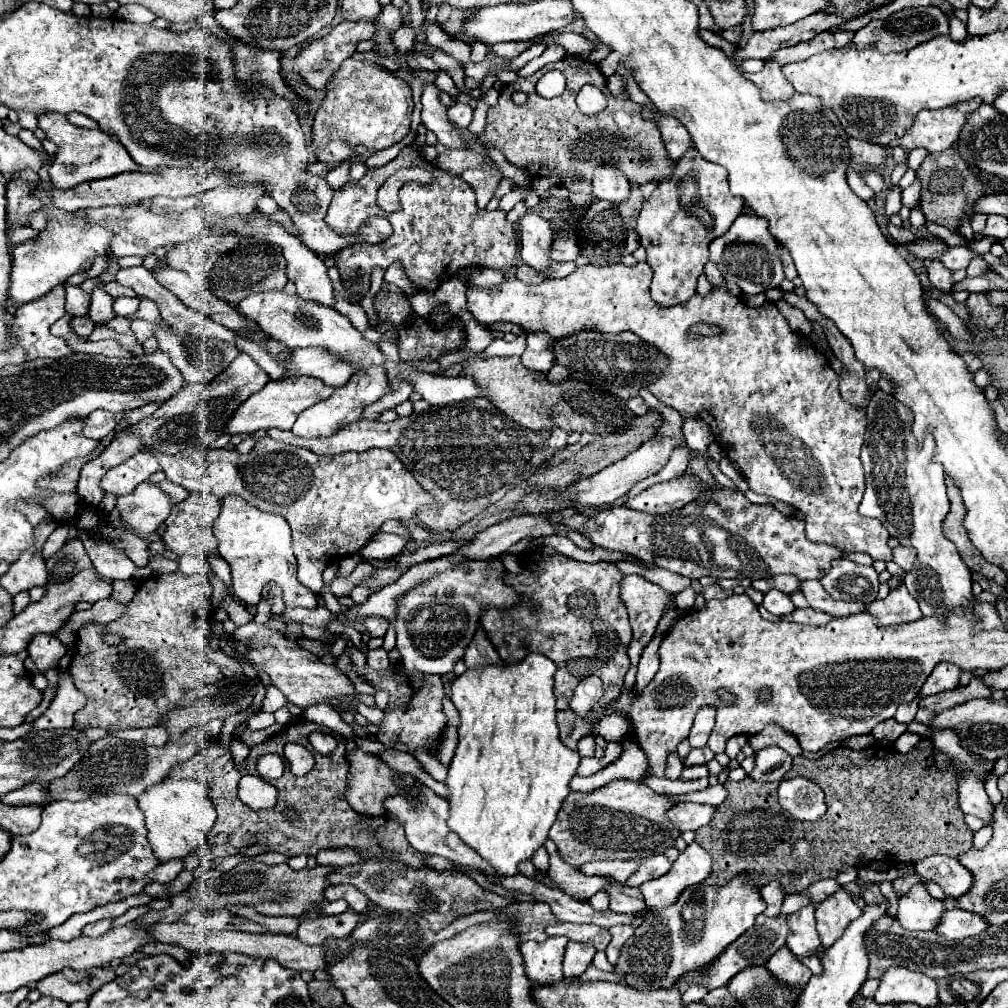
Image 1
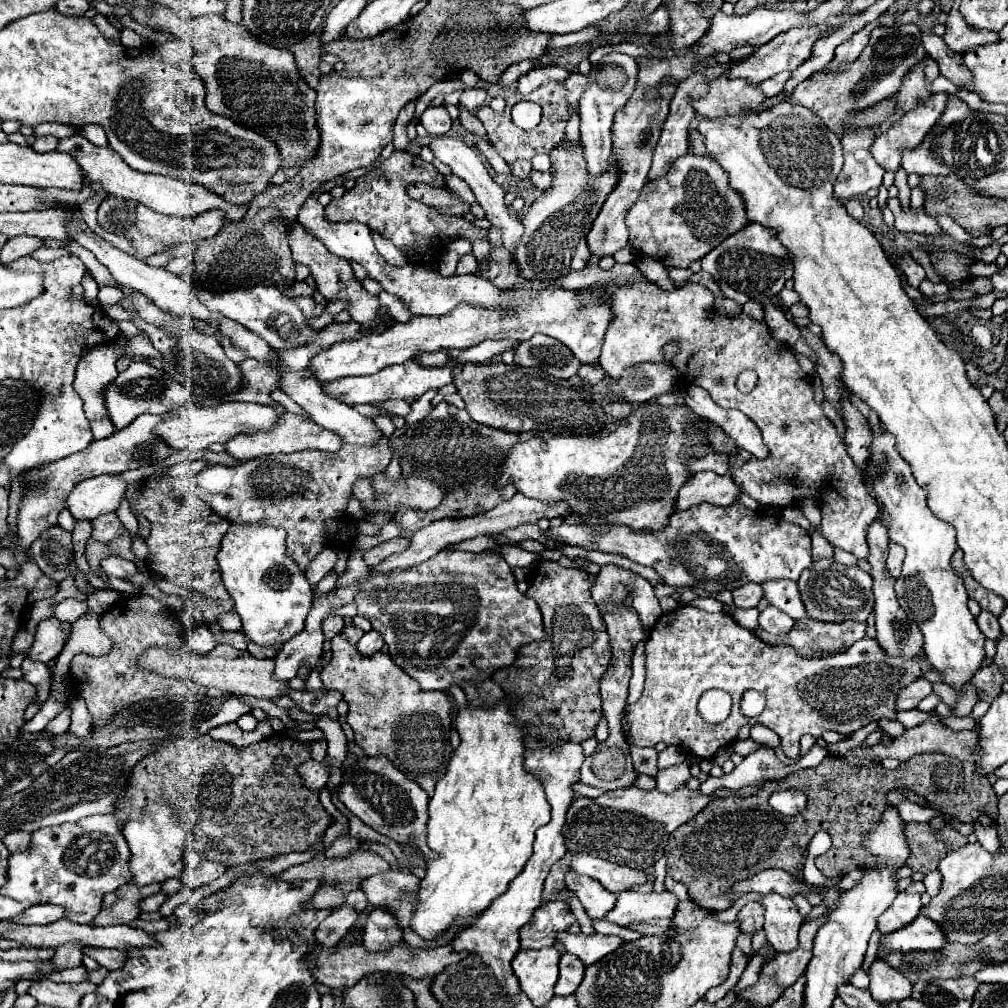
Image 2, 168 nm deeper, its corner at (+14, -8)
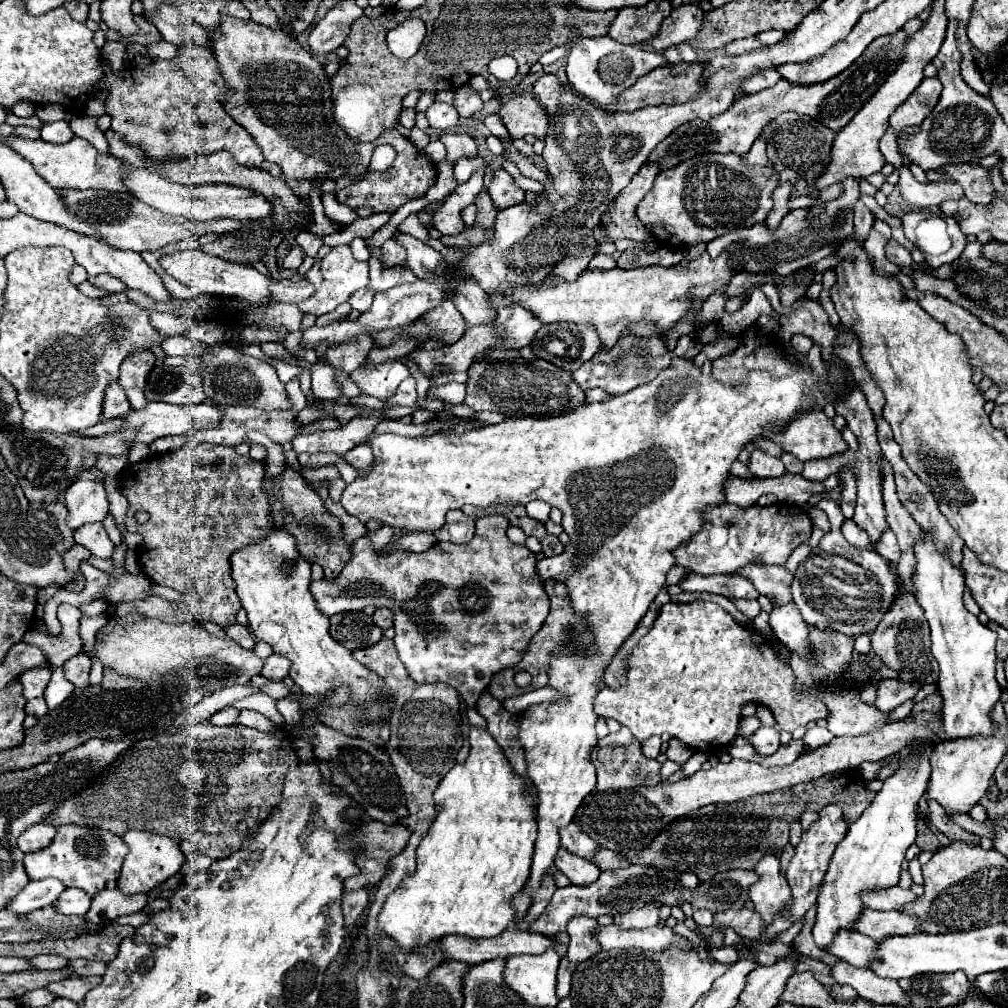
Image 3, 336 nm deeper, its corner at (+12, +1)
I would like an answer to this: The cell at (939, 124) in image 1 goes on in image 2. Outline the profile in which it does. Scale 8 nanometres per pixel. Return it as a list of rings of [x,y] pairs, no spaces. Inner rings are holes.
[[[934,93],[934,99],[930,99],[926,107],[916,107],[914,111],[908,111],[898,123],[894,123],[894,127],[876,137],[874,145],[870,147],[874,159],[884,169],[900,169],[902,153],[916,149],[924,141],[924,137],[942,117],[948,97],[948,93]]]

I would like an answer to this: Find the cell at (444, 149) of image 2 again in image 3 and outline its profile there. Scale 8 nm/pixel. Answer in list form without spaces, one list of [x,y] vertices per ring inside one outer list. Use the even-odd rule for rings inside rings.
[[[478,156],[478,158],[472,158],[472,160],[460,160],[456,162],[454,166],[454,178],[458,180],[458,184],[464,184],[476,170],[484,170],[484,160]]]

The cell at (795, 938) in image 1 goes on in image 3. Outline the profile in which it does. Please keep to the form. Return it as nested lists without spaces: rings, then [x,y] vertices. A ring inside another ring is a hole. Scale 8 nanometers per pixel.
[[[766,854],[756,866],[758,882],[748,888],[748,896],[754,902],[754,910],[764,918],[764,922],[772,922],[776,914],[788,904],[790,886],[780,870],[780,862],[776,854]]]

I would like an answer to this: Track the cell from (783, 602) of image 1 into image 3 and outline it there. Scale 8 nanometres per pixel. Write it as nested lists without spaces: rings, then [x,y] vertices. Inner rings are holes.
[[[790,602],[786,606],[778,606],[770,612],[770,626],[776,638],[792,652],[798,652],[806,658],[812,656],[812,648],[808,646],[808,624],[800,618],[796,604]]]

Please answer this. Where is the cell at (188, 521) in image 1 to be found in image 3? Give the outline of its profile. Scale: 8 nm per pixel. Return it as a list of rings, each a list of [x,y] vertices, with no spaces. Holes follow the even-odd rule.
[[[196,432],[154,440],[149,445],[150,456],[146,460],[130,464],[128,470],[124,470],[118,482],[120,492],[128,500],[126,528],[128,532],[142,534],[142,544],[140,548],[136,548],[140,570],[152,582],[170,586],[182,594],[182,600],[174,602],[180,622],[200,620],[214,622],[218,626],[230,626],[236,622],[236,614],[242,608],[230,576],[230,556],[242,546],[258,544],[274,530],[268,510],[268,498],[262,490],[264,466],[250,456],[240,456],[230,446],[198,444]],[[138,510],[146,510],[150,514],[150,520],[146,524],[136,522],[134,514]]]

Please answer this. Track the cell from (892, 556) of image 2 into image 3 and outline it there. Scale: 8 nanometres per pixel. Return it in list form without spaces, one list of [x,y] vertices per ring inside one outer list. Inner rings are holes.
[[[886,530],[880,540],[874,544],[876,552],[882,554],[884,558],[888,558],[892,564],[896,564],[900,560],[900,548],[896,542],[896,534],[892,534],[892,530]]]

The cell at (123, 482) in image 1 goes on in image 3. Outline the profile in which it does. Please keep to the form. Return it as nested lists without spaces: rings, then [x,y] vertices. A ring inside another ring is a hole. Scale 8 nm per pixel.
[[[76,480],[64,492],[68,508],[68,528],[76,530],[90,522],[100,522],[108,514],[108,498],[102,480]]]

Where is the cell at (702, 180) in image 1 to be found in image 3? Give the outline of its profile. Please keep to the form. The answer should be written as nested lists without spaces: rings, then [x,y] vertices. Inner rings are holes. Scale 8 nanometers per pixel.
[[[760,136],[748,154],[704,154],[658,174],[636,216],[656,242],[674,246],[710,242],[736,228],[764,222],[772,210],[772,192],[778,186],[778,172],[770,164],[766,146],[768,140]]]

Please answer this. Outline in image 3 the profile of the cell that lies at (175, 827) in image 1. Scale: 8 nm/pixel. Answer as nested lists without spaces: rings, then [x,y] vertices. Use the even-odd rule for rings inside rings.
[[[130,830],[122,838],[124,838],[124,844],[128,846],[128,854],[126,854],[122,870],[120,870],[118,888],[124,890],[124,894],[148,894],[158,884],[162,884],[170,876],[174,876],[186,862],[186,856],[178,848],[178,842],[168,836],[148,834],[142,830]]]

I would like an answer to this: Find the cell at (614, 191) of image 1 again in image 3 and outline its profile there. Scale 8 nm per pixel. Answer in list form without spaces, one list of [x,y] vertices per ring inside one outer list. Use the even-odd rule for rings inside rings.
[[[572,30],[566,74],[568,74],[568,80],[572,82],[572,86],[580,94],[584,94],[600,104],[612,104],[612,98],[616,98],[616,90],[624,90],[624,86],[632,86],[636,82],[636,78],[648,74],[650,70],[654,70],[658,66],[662,68],[668,64],[670,62],[662,54],[632,48],[632,46],[620,44],[608,36],[586,38],[578,30]]]

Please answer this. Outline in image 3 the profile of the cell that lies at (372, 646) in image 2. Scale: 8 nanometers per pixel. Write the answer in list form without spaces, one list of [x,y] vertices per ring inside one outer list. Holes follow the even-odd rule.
[[[376,608],[372,618],[376,620],[378,626],[384,626],[384,630],[392,628],[392,610],[390,608]]]

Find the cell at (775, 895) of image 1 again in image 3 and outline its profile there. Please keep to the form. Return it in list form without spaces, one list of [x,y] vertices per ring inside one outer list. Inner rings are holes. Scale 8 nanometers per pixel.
[[[740,908],[740,910],[726,910],[724,914],[714,914],[712,938],[710,938],[708,950],[722,948],[724,928],[734,928],[740,936],[744,936],[748,940],[748,938],[756,938],[756,934],[760,934],[760,926],[764,926],[764,920],[760,918],[760,914],[756,914],[756,910]]]

